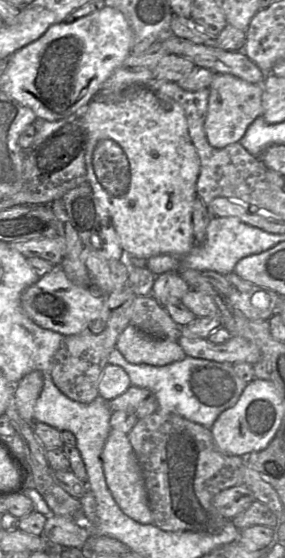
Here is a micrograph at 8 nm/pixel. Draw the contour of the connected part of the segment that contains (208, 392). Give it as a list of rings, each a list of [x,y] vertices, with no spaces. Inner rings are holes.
[[[115,348],[108,364],[118,365],[128,374],[131,385],[149,389],[158,401],[158,411],[174,413],[211,429],[220,414],[234,406],[247,384],[238,377],[231,363],[219,363],[186,356],[183,360],[164,366],[133,364]]]

